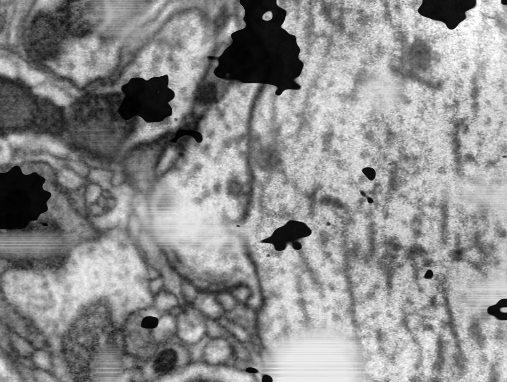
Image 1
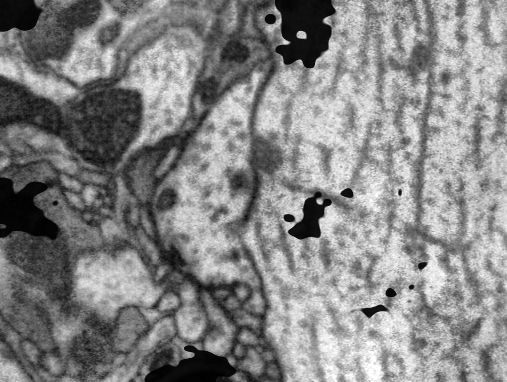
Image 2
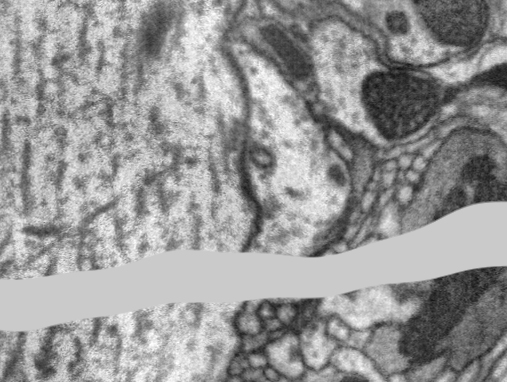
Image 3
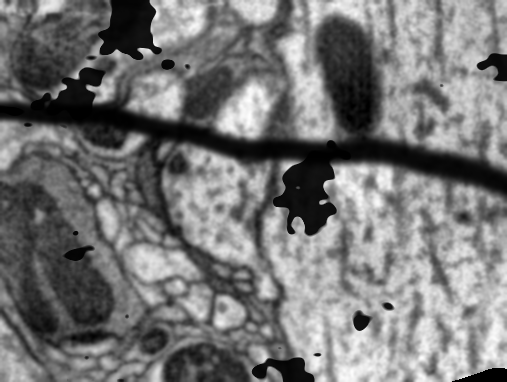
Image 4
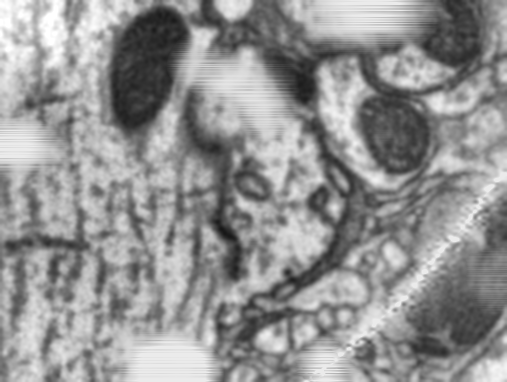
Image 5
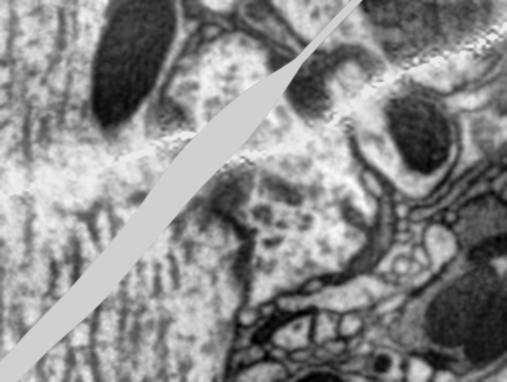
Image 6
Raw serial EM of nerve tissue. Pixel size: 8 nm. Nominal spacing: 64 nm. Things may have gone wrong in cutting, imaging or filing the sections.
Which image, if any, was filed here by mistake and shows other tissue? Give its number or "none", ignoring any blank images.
none

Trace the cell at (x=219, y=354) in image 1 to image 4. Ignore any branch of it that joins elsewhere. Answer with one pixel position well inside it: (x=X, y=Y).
(x=229, y=313)

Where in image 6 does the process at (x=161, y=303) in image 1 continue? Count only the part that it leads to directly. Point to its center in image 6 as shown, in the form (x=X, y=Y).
(x=351, y=324)

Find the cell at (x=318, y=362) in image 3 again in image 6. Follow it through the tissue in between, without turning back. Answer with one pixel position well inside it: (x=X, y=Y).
(x=326, y=324)

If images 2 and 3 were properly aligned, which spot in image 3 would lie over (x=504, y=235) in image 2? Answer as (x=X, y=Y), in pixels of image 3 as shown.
(x=1, y=221)

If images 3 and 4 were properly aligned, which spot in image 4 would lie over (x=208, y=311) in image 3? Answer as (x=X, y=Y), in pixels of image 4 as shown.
(x=301, y=279)

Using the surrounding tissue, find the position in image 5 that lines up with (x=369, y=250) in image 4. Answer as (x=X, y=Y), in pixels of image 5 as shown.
(x=133, y=272)

